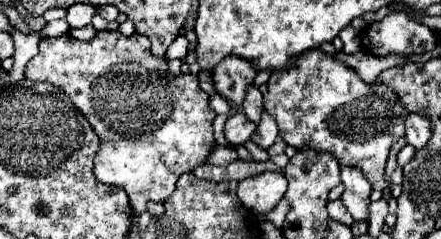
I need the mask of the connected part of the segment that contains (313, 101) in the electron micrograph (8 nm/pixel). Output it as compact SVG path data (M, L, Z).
M312 49L290 61L282 71L270 75L268 95L264 101L264 109L276 119L280 135L290 147L296 151L314 149L318 153L330 153L338 159L340 167L360 169L374 189L384 191L384 165L392 145L404 137L404 121L408 117L408 109L402 107L398 93L390 85L364 83L352 67L338 61L334 55Z

